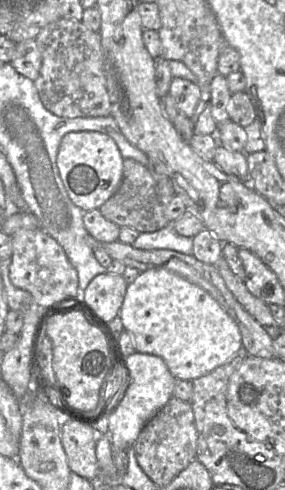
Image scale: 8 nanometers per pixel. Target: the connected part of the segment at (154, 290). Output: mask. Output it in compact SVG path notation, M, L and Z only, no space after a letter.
M166 269L140 272L128 285L119 317L132 337L136 352L161 357L177 380L194 380L228 363L243 351L242 336L236 322L204 289Z

